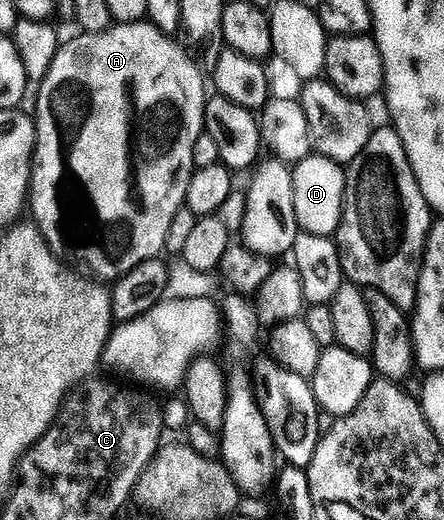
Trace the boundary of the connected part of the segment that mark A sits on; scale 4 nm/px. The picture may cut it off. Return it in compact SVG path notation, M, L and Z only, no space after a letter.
M144 20L142 22L128 22L126 24L115 24L112 25L111 29L101 32L100 34L84 34L77 40L73 40L72 43L65 43L60 45L57 56L53 60L53 64L49 68L48 74L51 75L51 82L63 82L63 78L83 78L83 82L91 82L91 90L95 92L95 118L91 118L91 126L81 126L78 131L79 139L75 142L75 147L69 150L69 170L79 177L81 185L87 189L86 197L90 202L99 202L99 210L103 210L103 214L107 214L107 218L116 218L120 215L127 215L127 218L131 218L131 214L135 214L137 208L131 206L130 201L130 190L127 190L129 184L129 176L127 171L131 168L131 161L126 157L126 130L127 130L127 88L129 86L141 86L141 102L173 102L175 106L179 106L179 110L183 110L181 114L185 116L185 126L181 128L181 136L179 136L179 144L175 146L175 154L173 154L173 174L177 174L173 178L173 200L171 200L171 194L161 194L161 200L157 201L159 205L159 222L163 222L163 230L168 233L172 233L173 228L167 225L167 222L174 227L177 220L172 218L171 214L175 215L176 218L180 217L181 211L184 209L185 201L187 198L187 188L191 183L191 175L195 173L196 168L193 164L193 144L197 144L197 140L202 134L205 133L205 127L203 124L203 117L205 116L205 108L207 107L207 99L209 97L209 91L203 87L203 78L205 78L204 71L200 70L194 57L182 45L181 47L175 43L176 39L169 34L162 34L157 27L152 26L150 21Z

